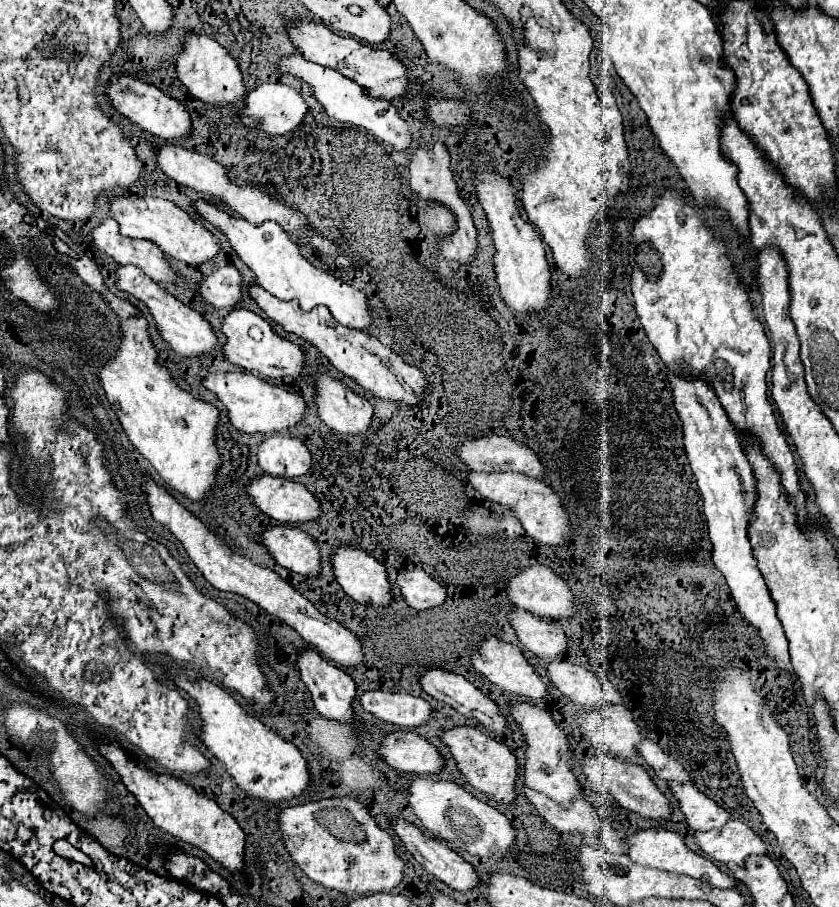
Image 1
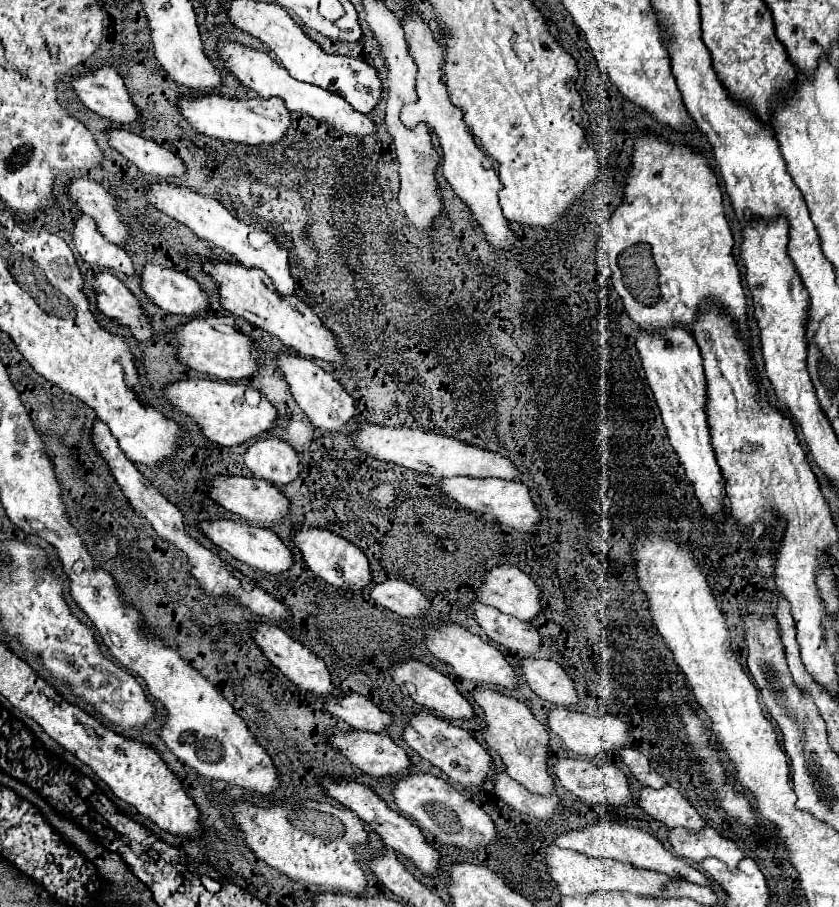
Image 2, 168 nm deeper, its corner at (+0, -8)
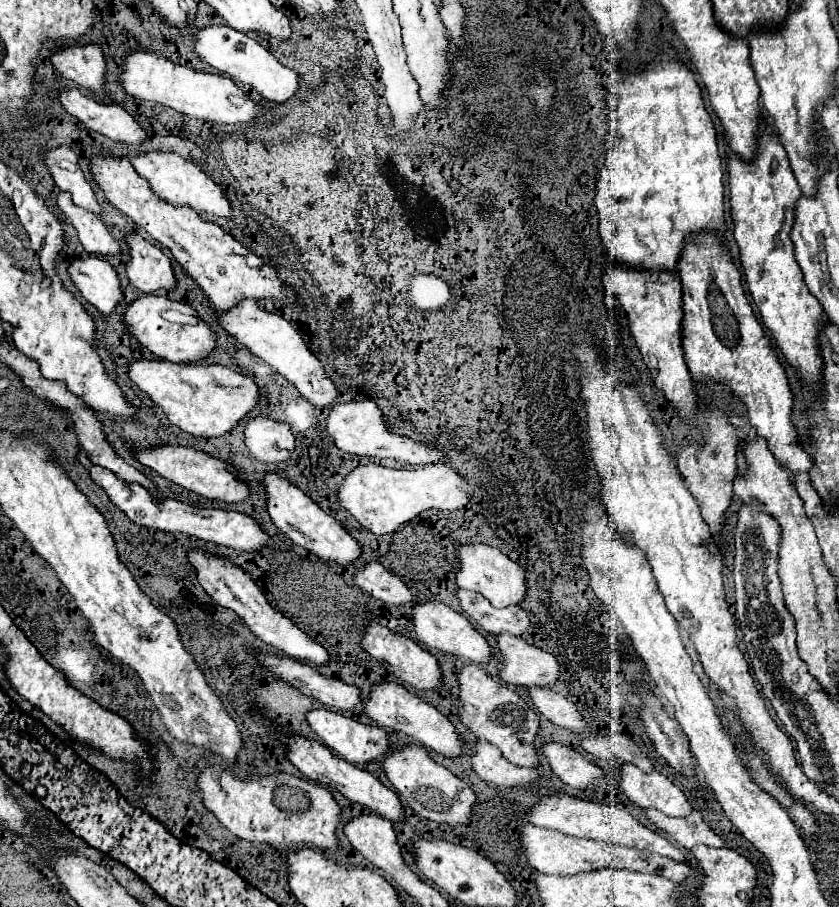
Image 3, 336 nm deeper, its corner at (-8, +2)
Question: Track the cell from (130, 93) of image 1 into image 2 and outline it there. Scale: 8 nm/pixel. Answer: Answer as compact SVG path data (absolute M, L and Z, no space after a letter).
M113 67L87 71L77 77L71 87L79 101L93 113L121 125L137 121L137 109L127 95L121 75Z

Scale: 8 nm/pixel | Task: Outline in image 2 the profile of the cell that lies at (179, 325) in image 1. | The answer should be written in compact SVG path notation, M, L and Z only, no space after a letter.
M109 271L97 273L93 289L97 299L97 311L101 315L121 327L127 327L131 335L139 341L147 341L149 337L153 337L153 329L149 325L149 319L141 311L139 301L115 275L111 275Z

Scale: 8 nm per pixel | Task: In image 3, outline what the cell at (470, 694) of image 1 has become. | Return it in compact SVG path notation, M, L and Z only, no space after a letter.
M367 625L363 629L363 641L361 641L361 647L371 655L375 657L377 661L381 663L387 663L389 671L401 679L403 683L407 683L409 687L413 689L441 689L443 687L443 673L441 673L441 667L439 667L439 661L425 649L421 649L413 639L405 637L405 635L399 635L399 633L393 633L381 625Z

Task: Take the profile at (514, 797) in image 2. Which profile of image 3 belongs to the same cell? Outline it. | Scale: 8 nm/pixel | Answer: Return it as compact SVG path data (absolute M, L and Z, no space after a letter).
M479 739L473 757L471 757L471 765L475 769L475 773L489 781L495 783L499 787L519 787L519 785L531 785L533 781L539 779L537 769L527 769L527 767L517 767L513 763L509 763L501 751L497 747L493 747L491 743Z

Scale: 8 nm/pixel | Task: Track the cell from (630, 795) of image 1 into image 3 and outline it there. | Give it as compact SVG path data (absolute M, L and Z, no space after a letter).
M547 743L543 745L543 753L553 773L569 787L587 789L607 775L603 767L589 761L583 753L575 751L573 747L565 747L561 743Z

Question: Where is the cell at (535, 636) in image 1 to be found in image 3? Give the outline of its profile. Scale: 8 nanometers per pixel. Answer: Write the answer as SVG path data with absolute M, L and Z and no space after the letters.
M457 589L457 597L463 611L487 633L499 635L501 631L505 631L505 633L521 637L531 625L527 613L519 605L495 609L489 603L489 599L485 599L481 593L465 591L465 589Z

